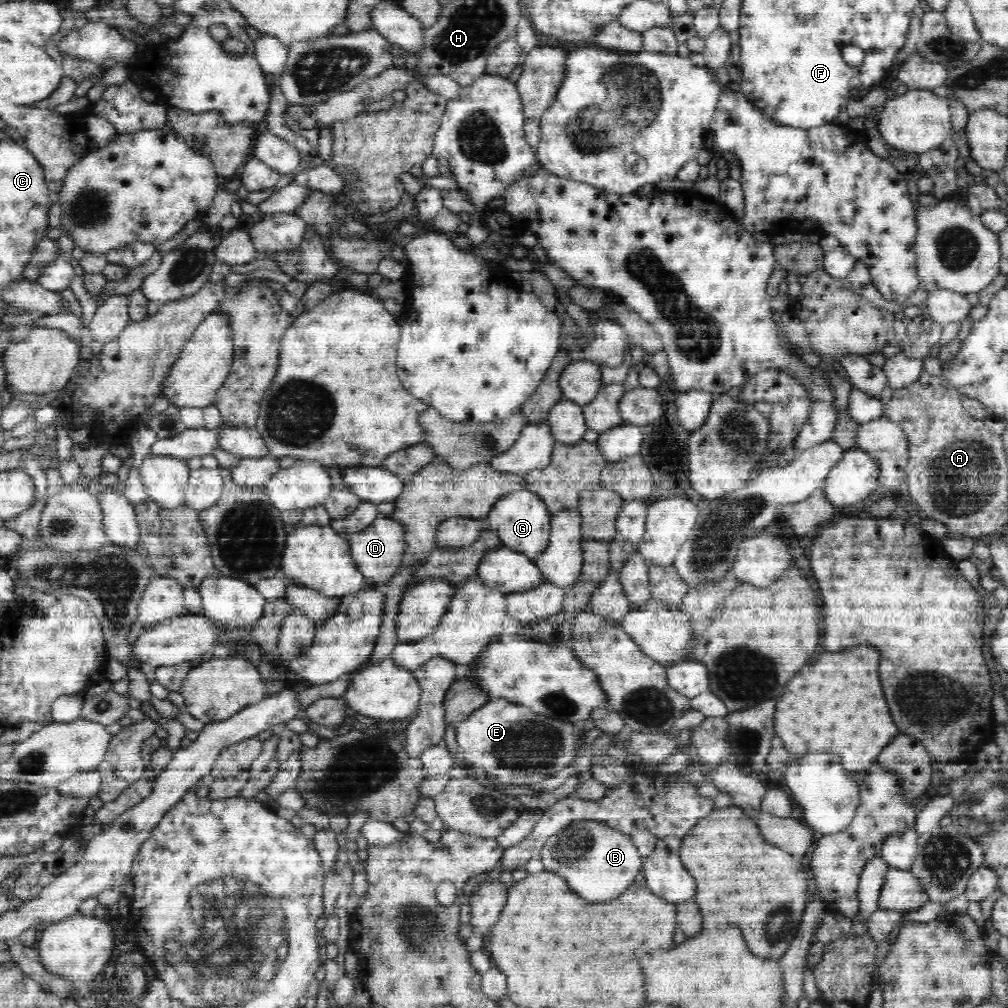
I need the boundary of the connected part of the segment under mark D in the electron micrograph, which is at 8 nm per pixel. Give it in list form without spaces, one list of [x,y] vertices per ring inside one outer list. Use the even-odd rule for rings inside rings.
[[[390,516],[376,517],[364,530],[351,535],[348,543],[355,566],[369,583],[386,584],[401,569],[403,552],[406,551],[404,527]]]

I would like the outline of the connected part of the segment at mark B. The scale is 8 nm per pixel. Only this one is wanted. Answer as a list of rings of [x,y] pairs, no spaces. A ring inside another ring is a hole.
[[[595,820],[570,823],[550,836],[541,850],[545,871],[556,872],[566,878],[572,892],[584,896],[588,902],[608,902],[626,892],[643,869],[643,857],[631,837]]]

